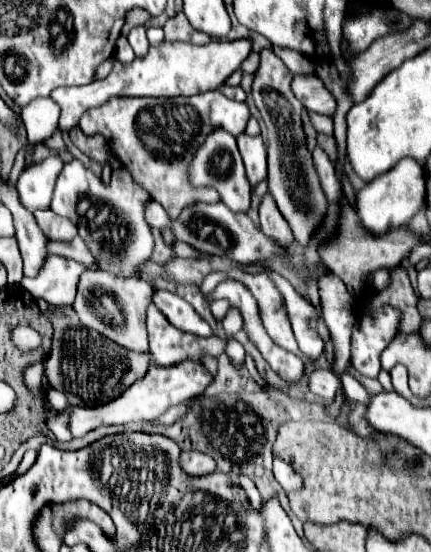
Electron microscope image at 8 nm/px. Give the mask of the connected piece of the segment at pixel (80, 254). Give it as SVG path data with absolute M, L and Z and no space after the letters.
M75 237L73 241L67 241L67 243L49 241L49 249L51 249L53 255L61 255L61 257L67 257L67 259L75 259L81 265L85 265L87 269L97 269L99 267L99 261L87 249L87 245L85 245L85 241L81 237Z

